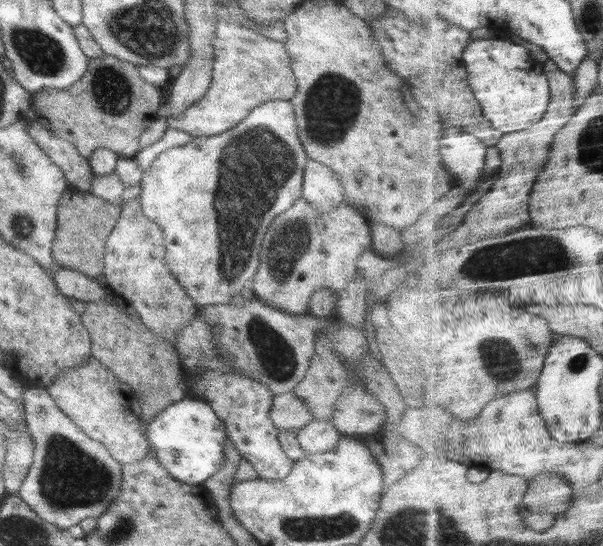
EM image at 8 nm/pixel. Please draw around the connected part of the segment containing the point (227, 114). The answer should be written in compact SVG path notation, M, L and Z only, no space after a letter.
M216 18L213 74L209 90L183 112L168 118L168 126L191 136L213 136L239 124L258 104L270 100L290 101L297 90L285 43L264 37L255 29Z

